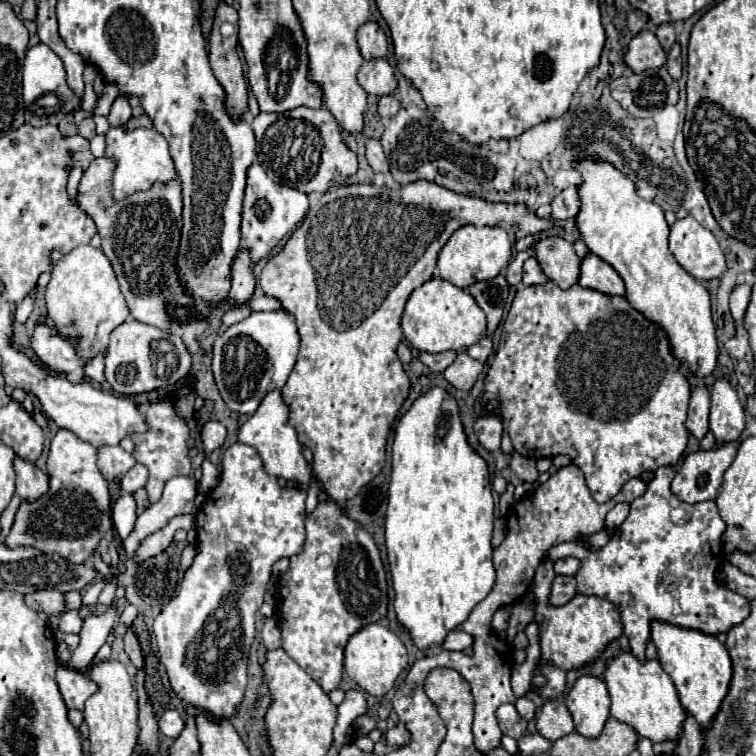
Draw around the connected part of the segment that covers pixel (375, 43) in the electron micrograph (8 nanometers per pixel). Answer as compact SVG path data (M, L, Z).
M368 21L358 29L358 47L366 61L376 57L386 57L388 53L388 39L386 33L378 27L378 23Z

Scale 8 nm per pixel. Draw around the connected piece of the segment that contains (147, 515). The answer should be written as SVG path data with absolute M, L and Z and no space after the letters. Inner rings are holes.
M174 477L166 483L164 495L158 503L150 505L142 515L138 515L136 527L128 539L124 539L124 551L128 557L134 557L140 541L164 527L172 517L180 513L196 513L194 497L198 493L200 481L194 477Z

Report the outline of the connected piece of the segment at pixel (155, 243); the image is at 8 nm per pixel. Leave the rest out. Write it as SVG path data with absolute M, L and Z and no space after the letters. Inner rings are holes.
M112 157L94 159L78 183L78 205L92 217L98 229L102 239L100 249L114 267L132 317L140 323L176 333L184 339L188 351L194 353L198 351L198 337L206 331L208 321L188 321L188 325L180 325L180 321L168 317L168 305L188 305L188 293L184 293L176 269L176 249L180 245L182 225L180 179L174 177L168 183L158 181L148 191L132 193L132 197L124 201L114 201L110 185L114 169L116 161L112 161Z

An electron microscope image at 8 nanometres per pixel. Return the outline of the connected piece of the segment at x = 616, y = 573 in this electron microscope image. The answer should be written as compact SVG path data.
M660 467L656 469L656 477L648 483L648 489L642 497L630 503L630 515L626 517L624 525L614 531L610 543L602 547L600 551L584 549L576 543L560 543L558 545L558 557L578 557L582 561L580 571L576 573L578 581L578 593L582 595L596 595L612 601L622 617L624 635L630 639L630 649L638 659L646 659L644 649L646 641L650 639L650 621L666 621L680 627L700 629L710 635L718 635L720 631L726 633L732 625L742 623L748 613L748 599L734 593L726 585L718 583L718 569L724 561L722 551L722 533L726 529L726 523L722 521L718 507L714 501L700 501L696 505L688 505L680 501L672 489L674 469L672 467Z

